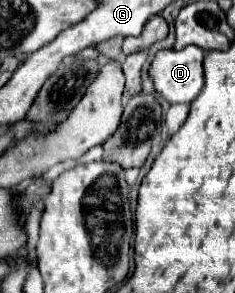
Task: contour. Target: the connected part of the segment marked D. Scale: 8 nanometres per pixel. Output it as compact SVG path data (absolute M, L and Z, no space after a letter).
M188 45L182 51L158 51L150 63L150 75L168 103L192 103L204 87L204 49Z

